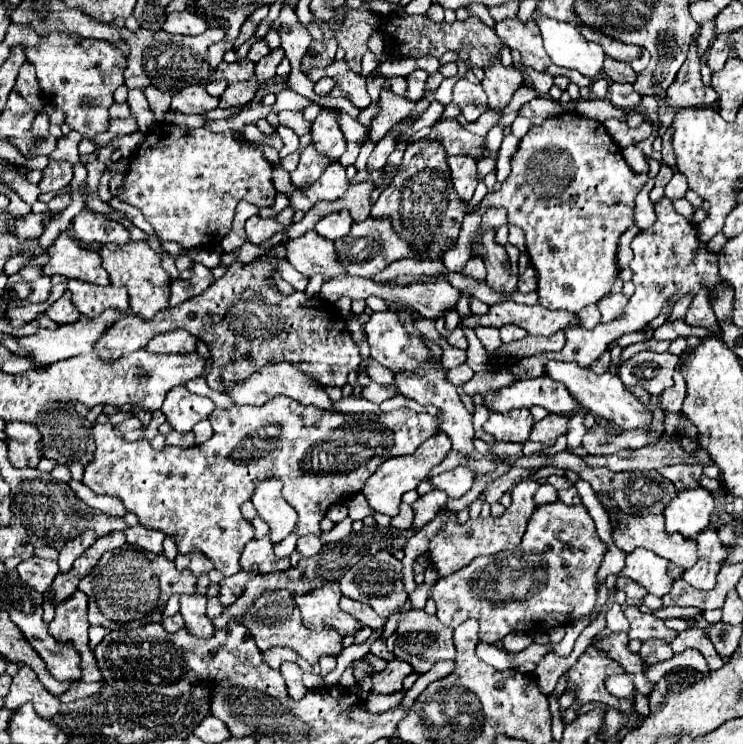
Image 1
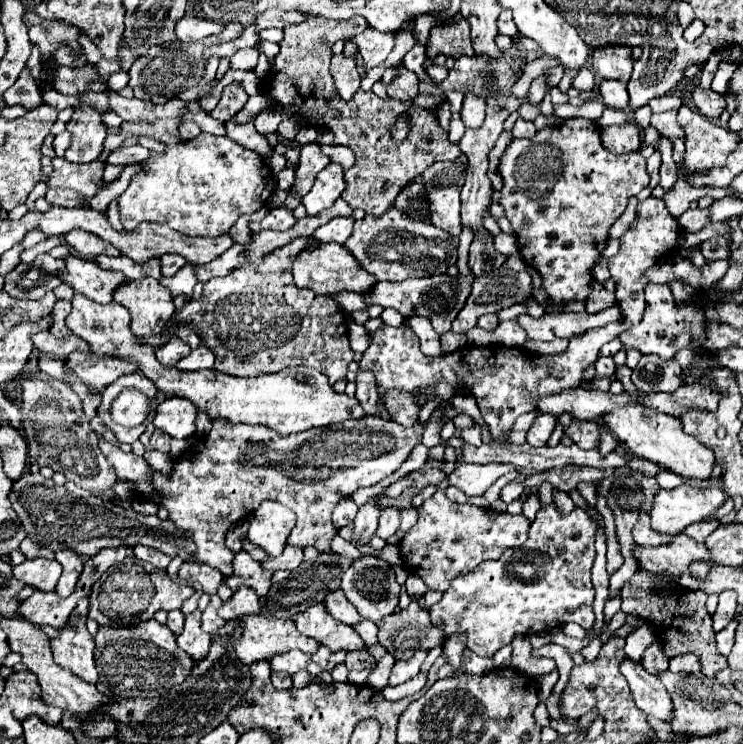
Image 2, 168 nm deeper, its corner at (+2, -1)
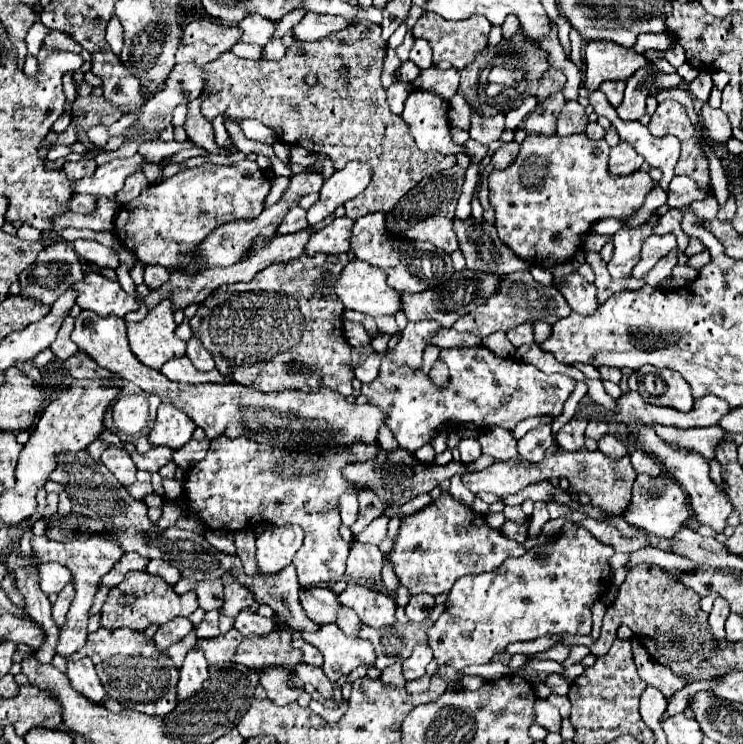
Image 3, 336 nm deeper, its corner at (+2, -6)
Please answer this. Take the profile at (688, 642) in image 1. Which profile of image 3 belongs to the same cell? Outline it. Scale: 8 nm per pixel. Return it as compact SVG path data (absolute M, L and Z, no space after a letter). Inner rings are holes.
M632 638L632 650L634 650L634 660L636 660L636 666L638 666L638 674L640 678L658 688L666 700L670 700L674 696L674 692L678 692L680 688L686 686L686 680L676 676L668 666L662 666L658 664L656 660L652 660L646 652L646 648L636 640Z

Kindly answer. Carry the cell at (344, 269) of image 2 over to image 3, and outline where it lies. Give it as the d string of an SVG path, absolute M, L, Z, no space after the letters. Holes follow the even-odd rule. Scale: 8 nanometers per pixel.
M362 260L350 262L340 280L334 282L336 296L346 310L356 310L370 316L392 316L402 310L402 300L396 290L386 284L386 272Z

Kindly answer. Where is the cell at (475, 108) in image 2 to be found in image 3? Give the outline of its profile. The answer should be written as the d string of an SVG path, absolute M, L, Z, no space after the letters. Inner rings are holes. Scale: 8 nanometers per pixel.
M472 114L472 126L470 126L470 138L478 140L480 144L490 144L500 138L504 132L504 114L496 116L480 116Z

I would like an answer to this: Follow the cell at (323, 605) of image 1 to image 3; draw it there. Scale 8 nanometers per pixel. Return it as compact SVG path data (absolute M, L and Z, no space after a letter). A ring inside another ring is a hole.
M336 624L320 626L314 634L302 632L302 638L322 652L322 668L332 682L340 676L348 676L358 666L374 666L374 646L368 640L348 638Z

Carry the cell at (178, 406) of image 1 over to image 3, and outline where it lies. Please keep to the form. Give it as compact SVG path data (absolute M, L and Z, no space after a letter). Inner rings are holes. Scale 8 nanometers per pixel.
M160 404L156 424L148 434L148 440L152 446L168 446L170 450L178 450L190 442L194 430L196 424L184 412L172 404Z

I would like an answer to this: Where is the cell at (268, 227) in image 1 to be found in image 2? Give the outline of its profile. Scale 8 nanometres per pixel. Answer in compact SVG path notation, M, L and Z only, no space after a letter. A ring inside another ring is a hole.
M276 207L270 209L268 215L262 221L252 221L250 223L250 231L264 231L264 229L274 229L274 231L286 231L296 223L292 211L288 211L286 207Z

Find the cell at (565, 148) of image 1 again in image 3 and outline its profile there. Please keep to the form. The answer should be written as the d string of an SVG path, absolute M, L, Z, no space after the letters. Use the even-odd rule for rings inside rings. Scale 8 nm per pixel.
M586 134L566 138L526 136L516 162L510 164L506 170L492 170L488 174L490 206L496 214L496 230L502 244L514 250L514 254L528 264L552 268L556 264L568 262L582 248L584 236L598 220L626 218L634 214L644 204L646 194L652 190L652 178L642 170L636 170L630 176L612 178L612 174L608 172L608 154L610 146L606 144L606 140L592 142Z

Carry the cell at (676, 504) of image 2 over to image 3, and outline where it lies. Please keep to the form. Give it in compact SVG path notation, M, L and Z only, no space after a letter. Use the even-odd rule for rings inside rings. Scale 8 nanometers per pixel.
M638 474L636 482L632 486L632 500L622 514L622 518L630 526L644 528L662 538L672 538L678 532L678 528L684 526L688 516L690 516L690 508L686 504L686 494L680 488L680 484L668 476L652 478L648 474Z

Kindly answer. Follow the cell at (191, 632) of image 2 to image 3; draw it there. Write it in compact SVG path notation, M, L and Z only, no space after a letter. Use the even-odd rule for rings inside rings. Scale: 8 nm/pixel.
M198 648L190 650L182 670L180 670L180 682L176 686L176 702L182 702L202 690L202 684L208 680L208 664L202 652Z

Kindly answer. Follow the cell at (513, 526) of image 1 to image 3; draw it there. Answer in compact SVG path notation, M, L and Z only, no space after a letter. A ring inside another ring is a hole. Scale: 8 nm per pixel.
M442 496L424 510L402 518L400 532L394 540L386 560L392 564L400 584L408 588L410 596L420 592L442 594L450 592L454 582L466 574L482 574L496 570L506 558L518 558L526 550L516 540L508 540L500 530L492 530L482 516L464 506L452 496Z

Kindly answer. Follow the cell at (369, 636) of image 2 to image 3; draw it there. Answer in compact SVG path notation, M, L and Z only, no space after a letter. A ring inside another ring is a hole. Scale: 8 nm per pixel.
M342 606L342 608L338 610L338 620L336 620L336 624L340 626L340 630L342 630L346 636L354 636L354 630L356 630L356 626L360 624L360 618L358 618L350 608Z

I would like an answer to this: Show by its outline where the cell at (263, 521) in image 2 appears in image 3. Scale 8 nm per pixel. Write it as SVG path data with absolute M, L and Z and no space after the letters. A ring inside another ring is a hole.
M272 526L256 536L256 564L262 576L274 576L292 564L294 554L302 546L300 526Z

